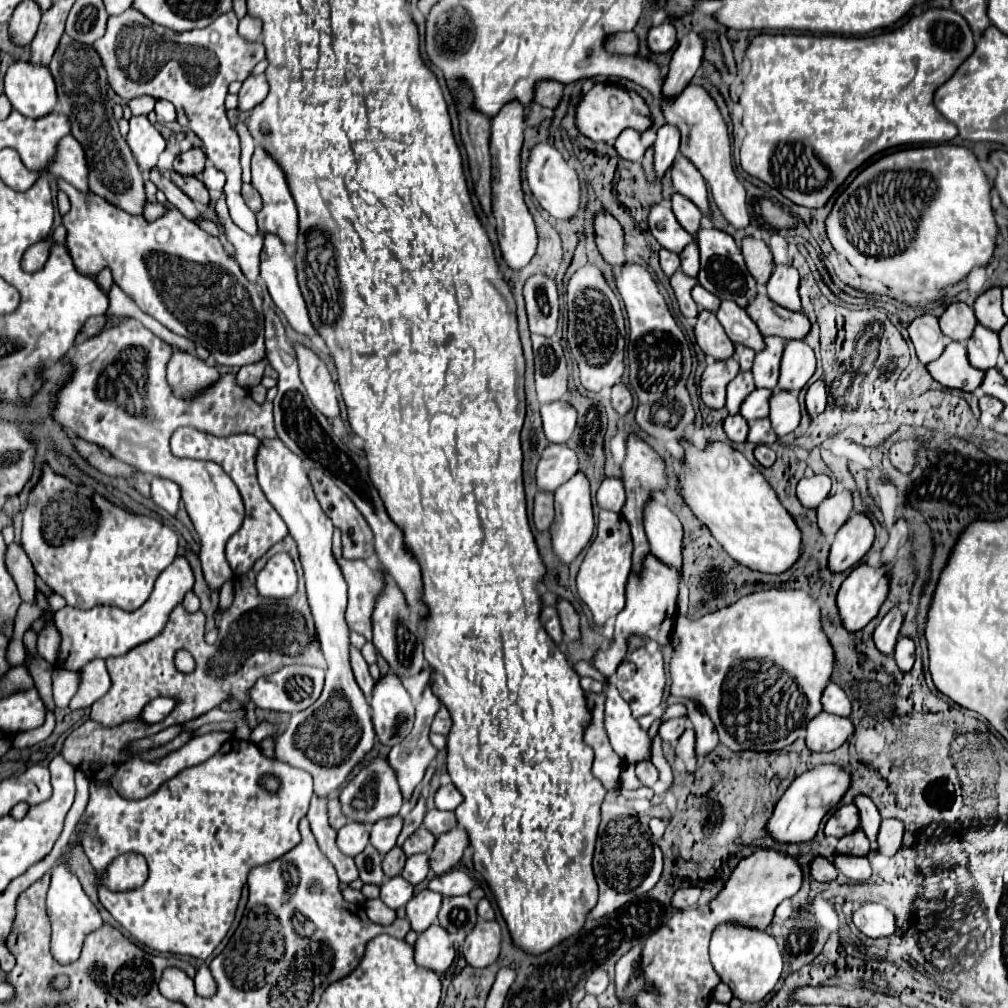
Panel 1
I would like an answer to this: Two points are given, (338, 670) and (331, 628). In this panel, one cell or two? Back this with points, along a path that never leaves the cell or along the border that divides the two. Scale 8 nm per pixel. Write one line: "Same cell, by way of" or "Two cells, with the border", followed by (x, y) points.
Same cell, by way of (334, 649)

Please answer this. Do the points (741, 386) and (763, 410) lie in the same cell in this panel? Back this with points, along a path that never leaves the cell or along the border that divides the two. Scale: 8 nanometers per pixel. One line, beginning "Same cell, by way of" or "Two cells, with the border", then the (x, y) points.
Two cells, with the border (740, 413), (742, 402), (754, 390), (757, 389)

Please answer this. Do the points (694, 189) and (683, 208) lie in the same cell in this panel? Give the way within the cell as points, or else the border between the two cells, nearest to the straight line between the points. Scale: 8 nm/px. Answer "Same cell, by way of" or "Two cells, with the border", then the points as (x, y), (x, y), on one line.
Two cells, with the border (676, 193), (682, 194), (682, 196), (689, 198), (692, 202), (694, 202), (694, 204), (696, 204), (696, 206), (702, 211), (704, 222)

